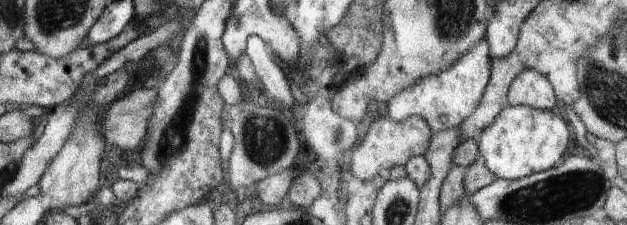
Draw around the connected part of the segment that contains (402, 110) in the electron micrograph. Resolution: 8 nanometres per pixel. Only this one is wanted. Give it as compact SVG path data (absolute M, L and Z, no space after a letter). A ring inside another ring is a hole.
M482 39L469 54L462 55L450 70L430 75L421 83L400 91L390 99L387 115L398 122L407 121L411 116L423 118L433 134L440 134L449 128L458 128L480 105L485 88L492 79L492 60L489 55L488 39Z

